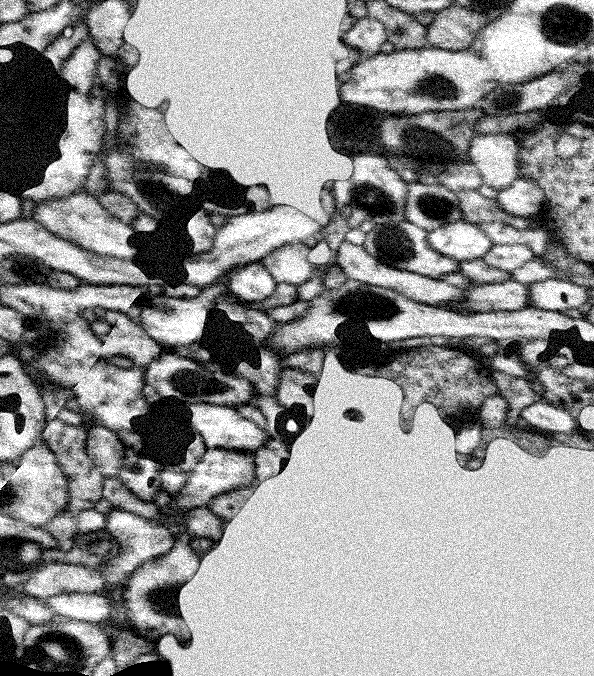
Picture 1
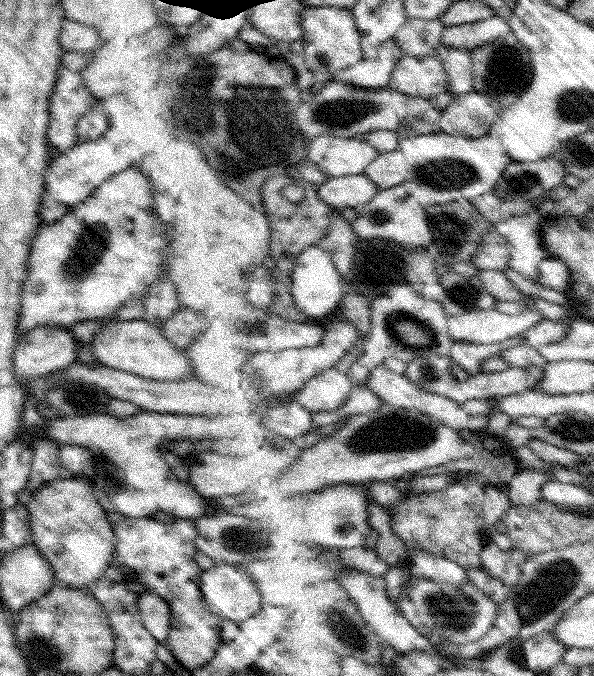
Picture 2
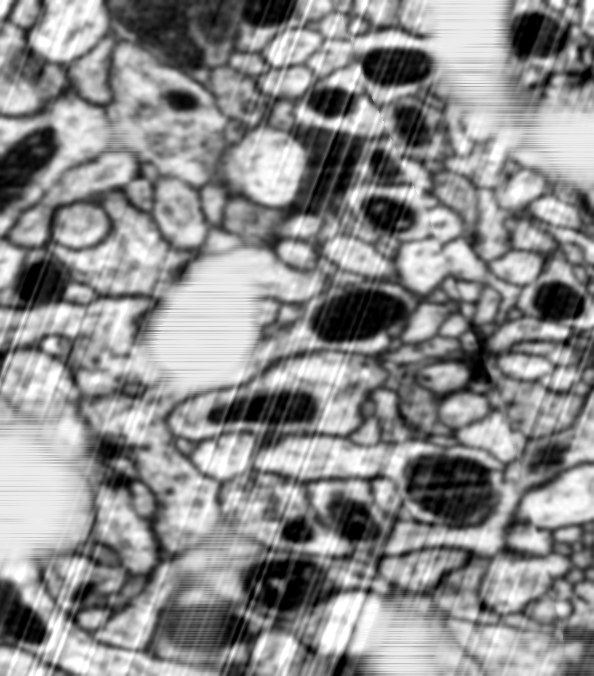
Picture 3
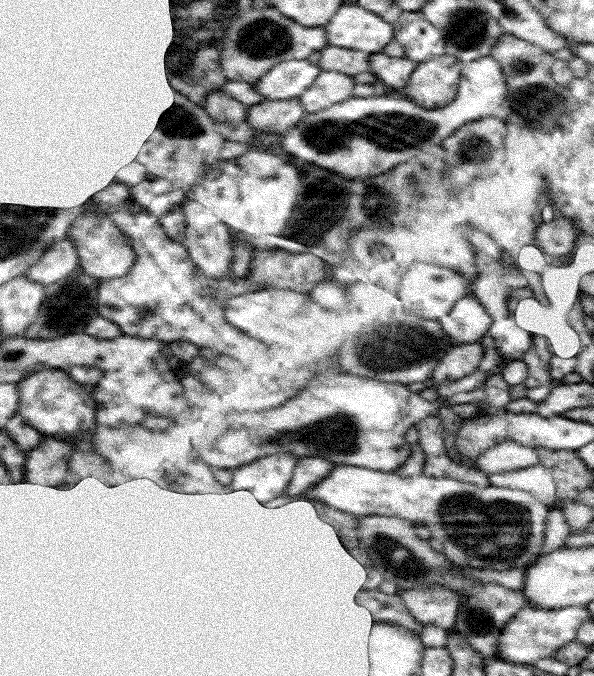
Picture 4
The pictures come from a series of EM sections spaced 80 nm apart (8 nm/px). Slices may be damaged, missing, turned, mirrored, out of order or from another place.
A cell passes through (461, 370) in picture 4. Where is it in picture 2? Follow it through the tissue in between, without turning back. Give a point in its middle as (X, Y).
(489, 386)

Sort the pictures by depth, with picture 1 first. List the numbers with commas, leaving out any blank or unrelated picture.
1, 2, 3, 4

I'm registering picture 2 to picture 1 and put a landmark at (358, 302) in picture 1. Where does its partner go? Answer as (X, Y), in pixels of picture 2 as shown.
(395, 432)

